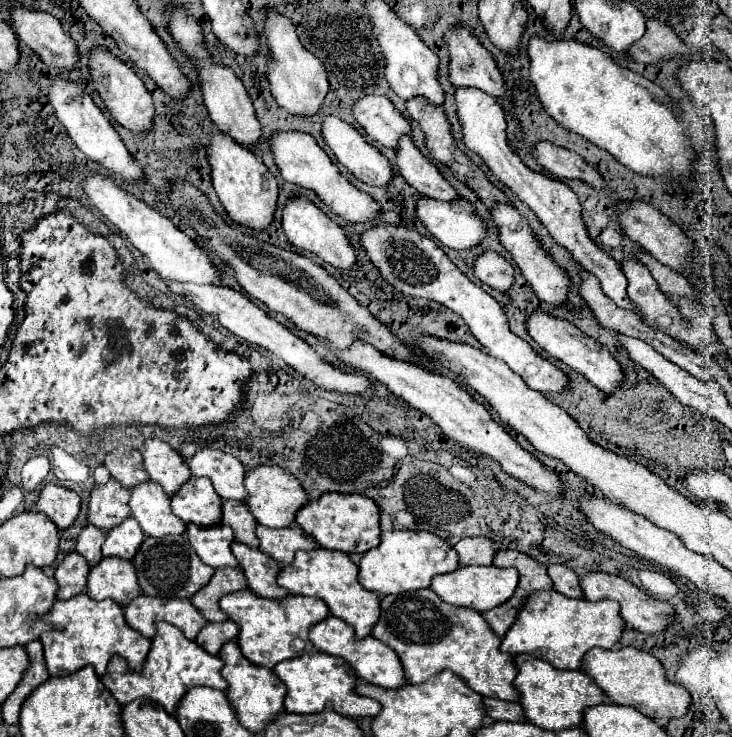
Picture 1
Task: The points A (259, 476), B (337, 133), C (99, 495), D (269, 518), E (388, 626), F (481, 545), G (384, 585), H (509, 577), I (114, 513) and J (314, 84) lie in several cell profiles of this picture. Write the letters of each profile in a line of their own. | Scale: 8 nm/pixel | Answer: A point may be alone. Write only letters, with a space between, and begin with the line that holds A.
A D
B
C I
E
F
G
H
J

